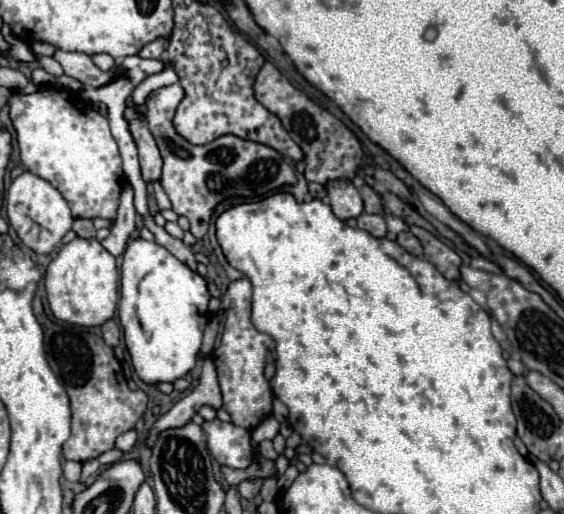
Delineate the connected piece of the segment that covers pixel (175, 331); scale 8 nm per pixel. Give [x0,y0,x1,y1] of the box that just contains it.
[118,238,210,386]

